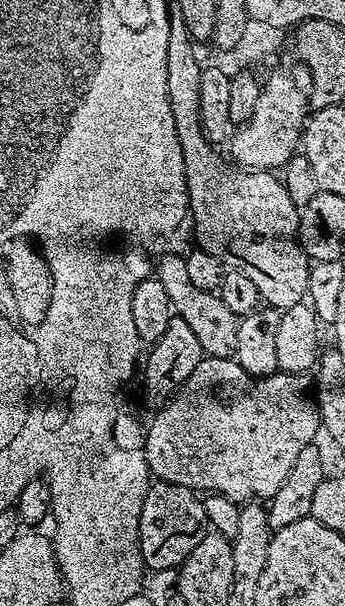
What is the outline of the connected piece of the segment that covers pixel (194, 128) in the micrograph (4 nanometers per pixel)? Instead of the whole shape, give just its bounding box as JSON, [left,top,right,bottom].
[166,21,312,309]

